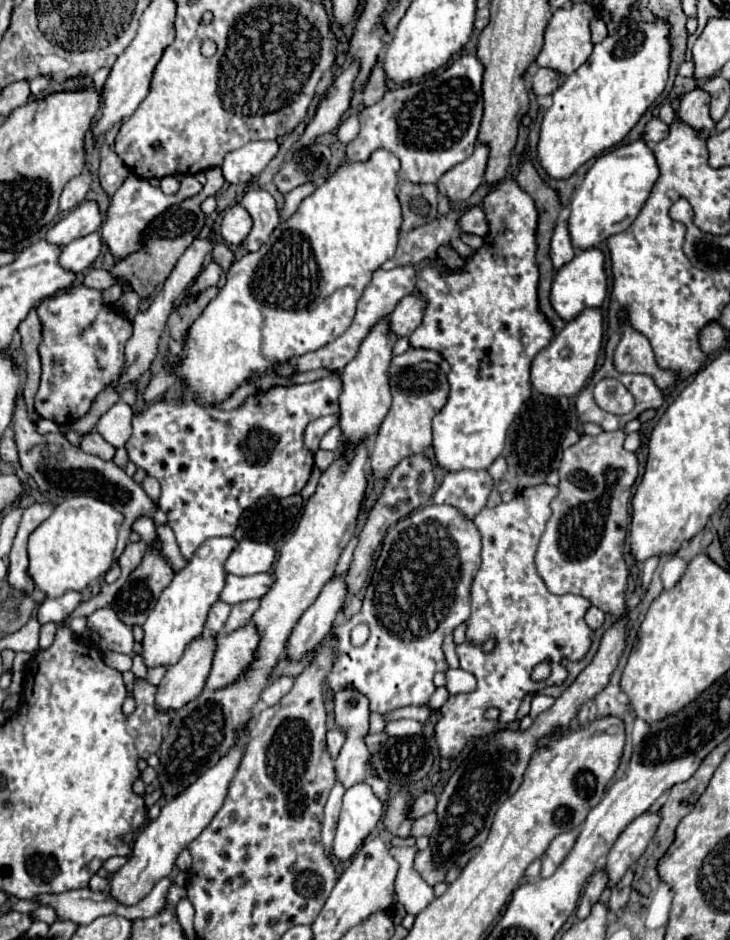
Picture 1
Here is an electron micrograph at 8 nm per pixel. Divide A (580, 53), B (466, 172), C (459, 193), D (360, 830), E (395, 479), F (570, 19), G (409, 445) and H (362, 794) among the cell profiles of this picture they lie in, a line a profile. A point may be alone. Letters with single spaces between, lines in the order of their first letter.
A F
B C
D H
E
G

